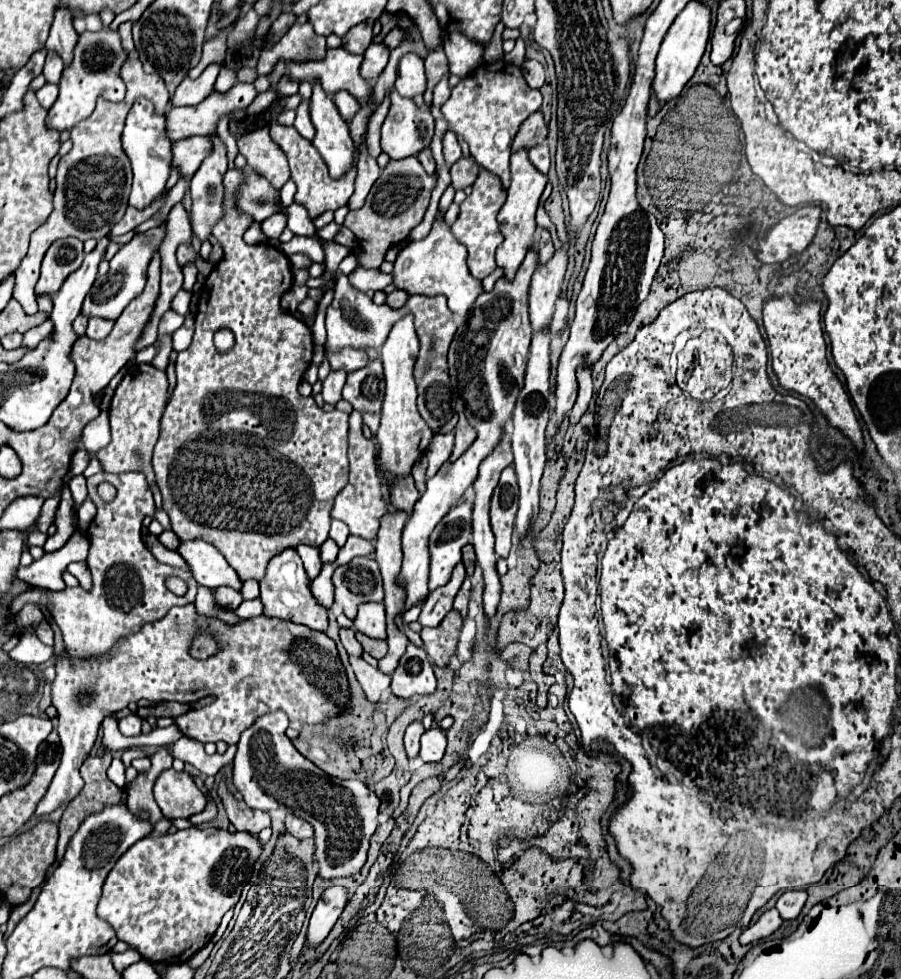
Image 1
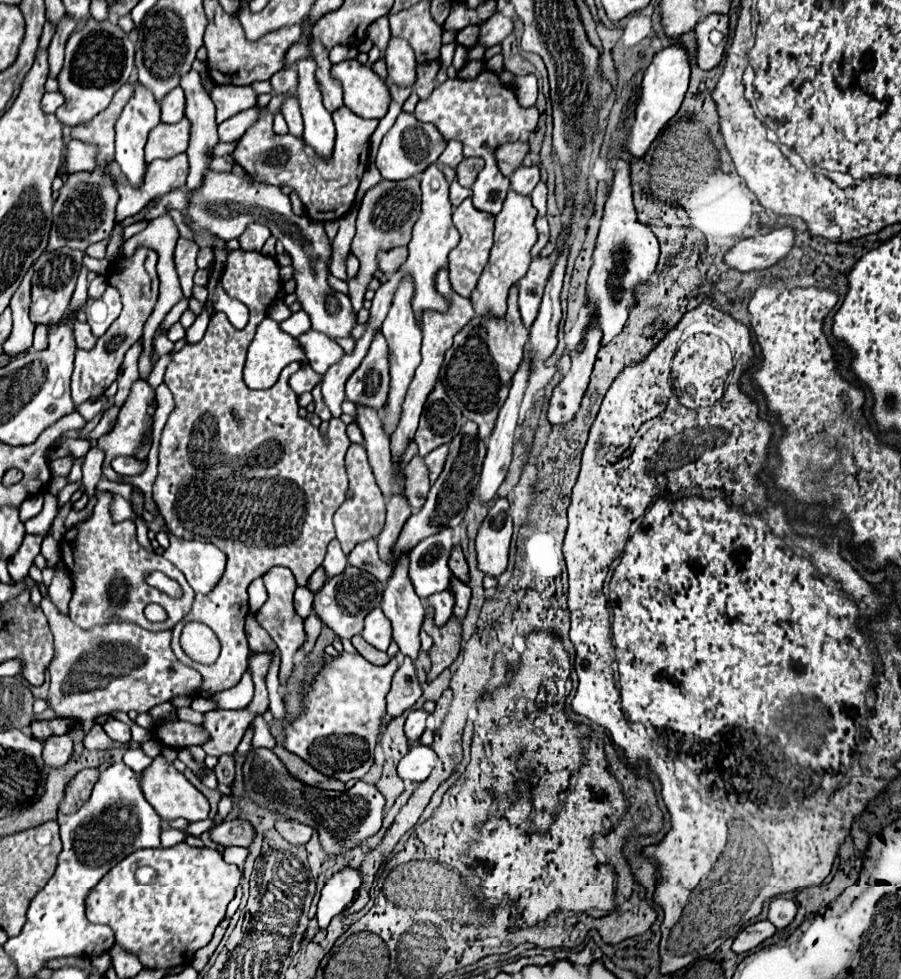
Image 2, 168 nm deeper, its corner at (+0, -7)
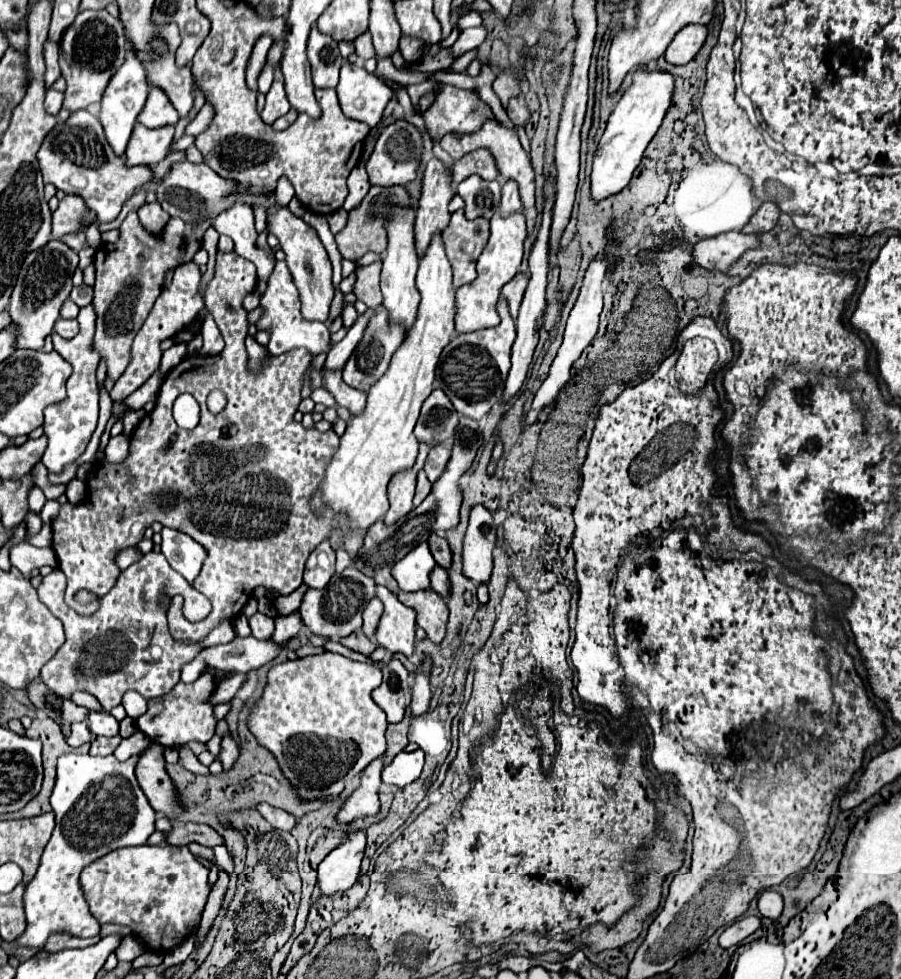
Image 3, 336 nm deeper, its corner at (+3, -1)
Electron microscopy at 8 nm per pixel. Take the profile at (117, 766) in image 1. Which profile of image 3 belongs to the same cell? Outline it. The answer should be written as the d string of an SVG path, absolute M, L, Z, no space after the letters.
M66 754L58 758L58 778L50 796L56 828L44 848L38 874L24 890L26 930L14 940L18 946L42 950L48 938L56 932L78 938L100 934L100 922L90 914L78 884L80 872L84 866L112 850L146 844L156 830L156 812L146 802L134 776L136 762L136 756L126 762L120 762L114 756L98 758L82 754Z

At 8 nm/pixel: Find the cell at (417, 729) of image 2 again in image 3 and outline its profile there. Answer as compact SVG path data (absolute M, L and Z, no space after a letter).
M430 660L418 668L418 674L414 676L414 688L412 688L412 716L420 716L428 710L430 706L430 686L428 686L428 670L430 670Z

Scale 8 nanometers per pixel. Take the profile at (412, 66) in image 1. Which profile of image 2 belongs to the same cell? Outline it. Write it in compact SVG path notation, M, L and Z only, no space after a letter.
M395 36L389 38L383 60L387 64L387 72L389 72L391 80L397 86L413 86L415 84L417 76L415 76L413 48L403 38L395 38Z

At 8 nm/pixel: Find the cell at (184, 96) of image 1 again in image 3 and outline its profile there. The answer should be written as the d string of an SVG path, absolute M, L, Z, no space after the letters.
M154 86L148 94L144 110L138 116L138 122L148 128L176 124L178 112L174 110L174 106L170 106L170 98L166 98L166 94L162 94L162 90L158 90L158 86Z

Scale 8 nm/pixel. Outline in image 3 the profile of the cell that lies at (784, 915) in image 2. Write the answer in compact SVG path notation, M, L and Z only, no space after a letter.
M764 890L758 900L758 910L764 918L778 918L784 908L784 898L774 890Z

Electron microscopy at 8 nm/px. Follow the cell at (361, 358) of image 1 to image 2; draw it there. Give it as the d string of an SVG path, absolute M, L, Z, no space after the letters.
M309 330L301 336L297 336L297 342L303 348L303 352L309 360L309 366L319 374L327 372L327 368L331 364L335 364L337 360L341 360L341 356L345 354L343 348L335 340L331 340L329 336L323 336L321 332L315 332L315 330Z

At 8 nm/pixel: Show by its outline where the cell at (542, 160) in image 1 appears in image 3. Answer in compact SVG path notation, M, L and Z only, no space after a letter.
M506 182L502 186L502 202L500 202L502 216L518 212L520 208L522 208L522 202L520 202L520 194L518 194L518 182Z

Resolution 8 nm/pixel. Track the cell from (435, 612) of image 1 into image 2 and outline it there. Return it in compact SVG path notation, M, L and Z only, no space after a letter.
M449 590L429 596L427 604L433 606L433 610L435 610L435 624L437 626L443 626L449 620L449 616L453 614L453 594Z

